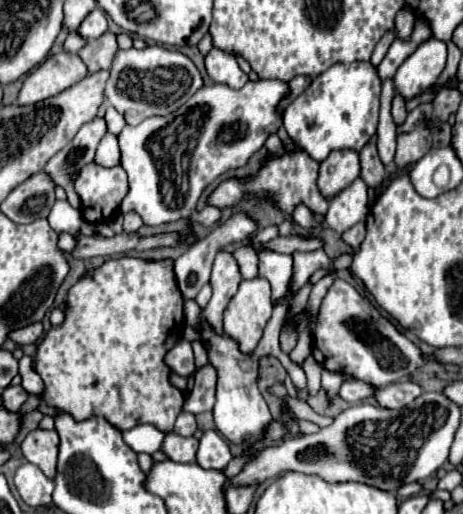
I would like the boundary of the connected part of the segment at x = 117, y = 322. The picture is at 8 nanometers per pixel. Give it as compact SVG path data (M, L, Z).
M110 258L90 274L84 274L68 290L64 322L52 326L38 342L34 366L44 380L44 396L40 398L48 406L70 414L74 420L104 416L118 430L150 422L162 432L172 432L174 422L182 412L184 396L170 384L172 370L164 364L164 356L182 340L184 326L184 298L174 278L172 258Z

